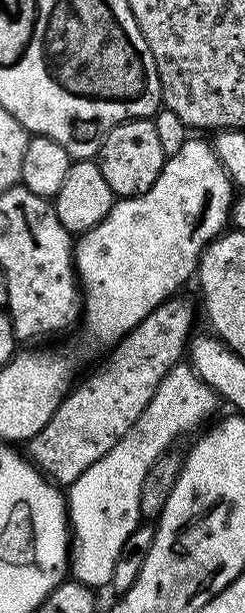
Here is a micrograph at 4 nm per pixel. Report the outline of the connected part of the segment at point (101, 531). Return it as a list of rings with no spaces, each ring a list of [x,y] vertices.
[[[178,364],[171,367],[155,388],[154,395],[151,396],[141,418],[105,456],[96,460],[95,464],[91,464],[77,480],[67,486],[67,509],[71,527],[71,574],[76,581],[92,588],[110,585],[127,538],[143,522],[140,514],[140,489],[148,470],[157,458],[172,447],[169,445],[176,440],[177,430],[185,434],[188,430],[195,429],[200,422],[208,423],[214,417],[212,414],[216,412],[217,405],[217,393],[193,371],[192,365]]]

